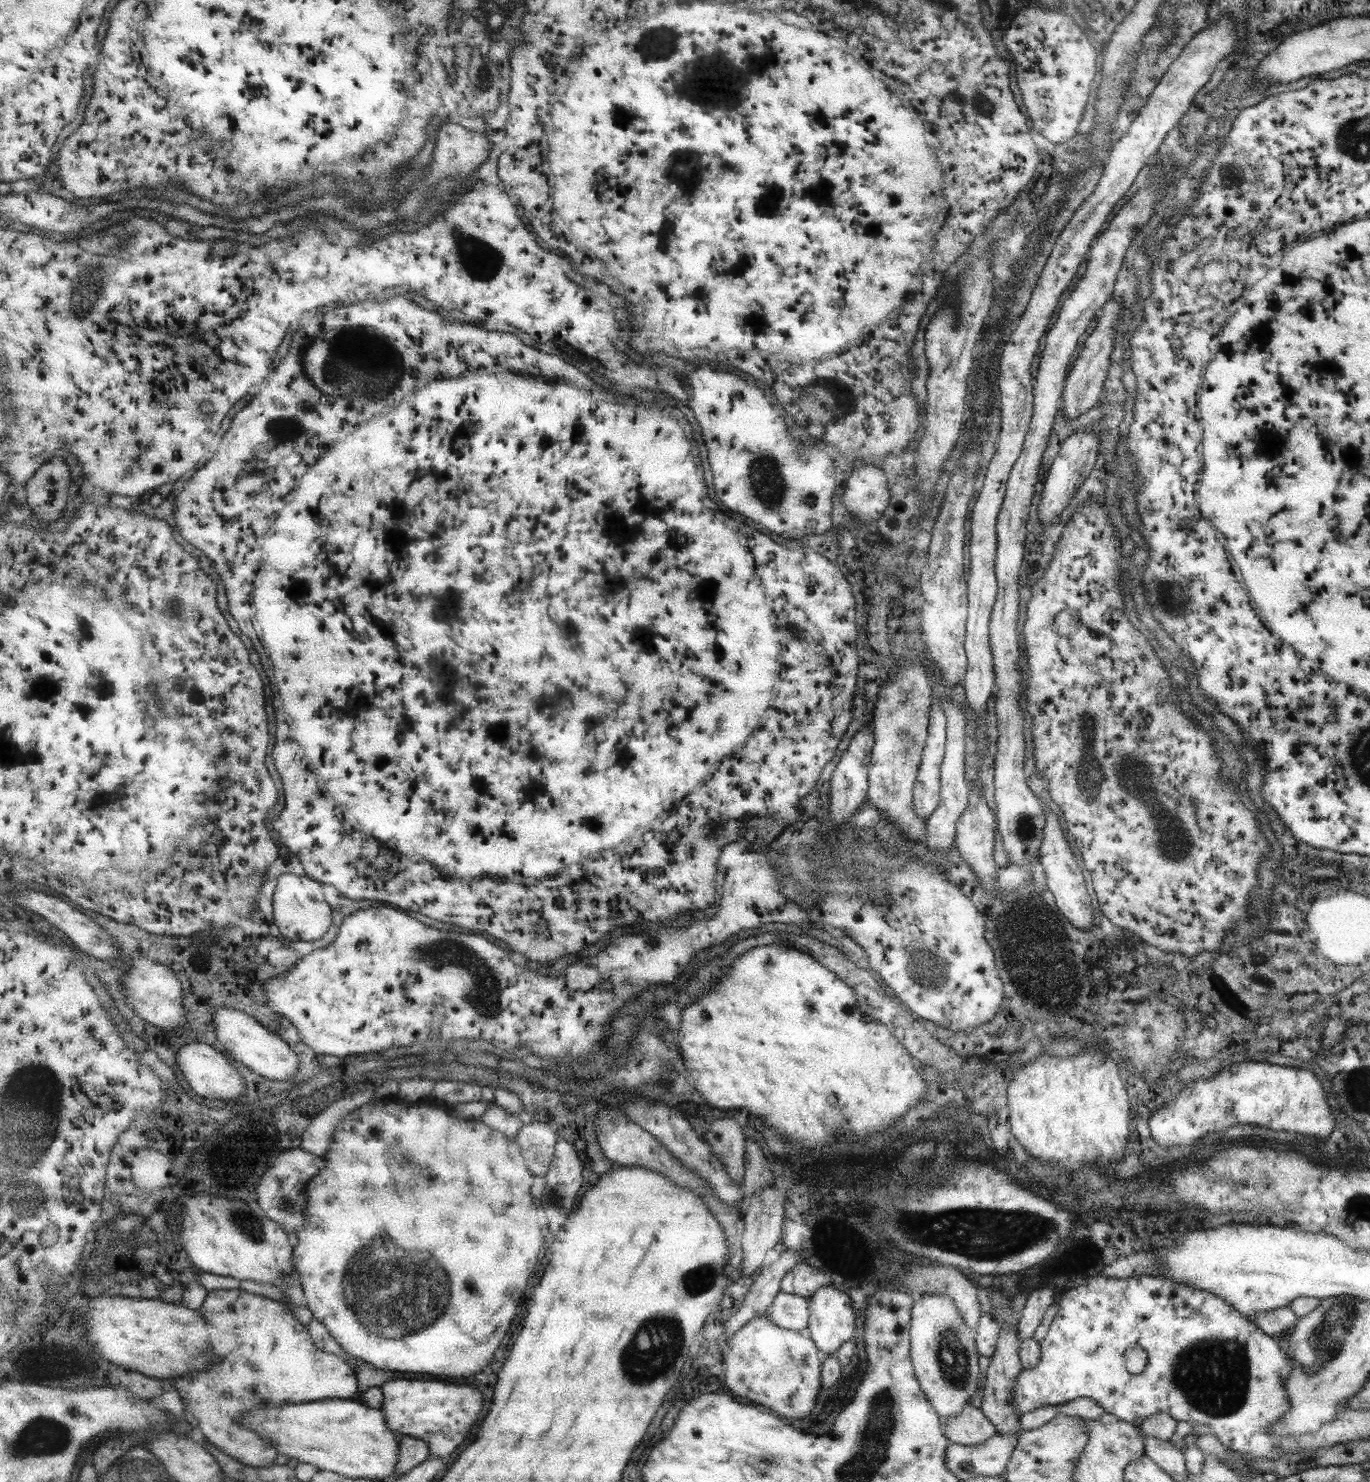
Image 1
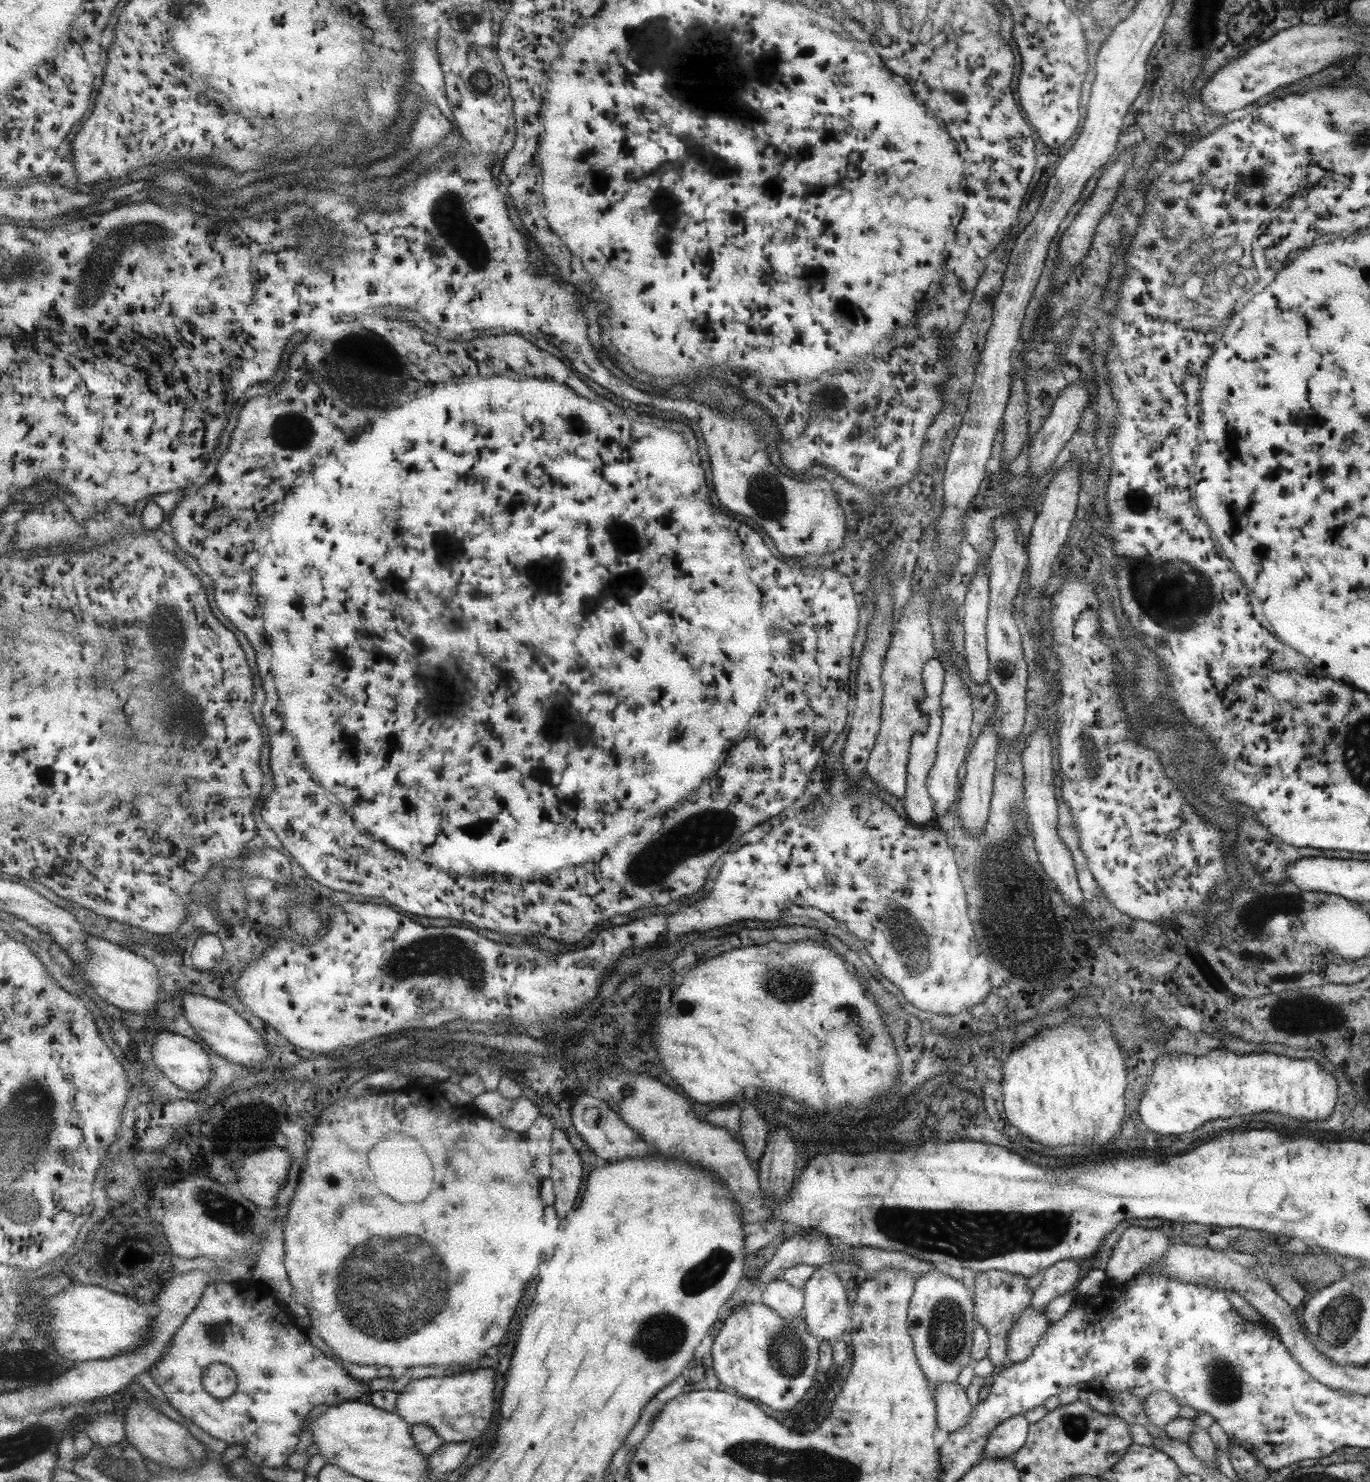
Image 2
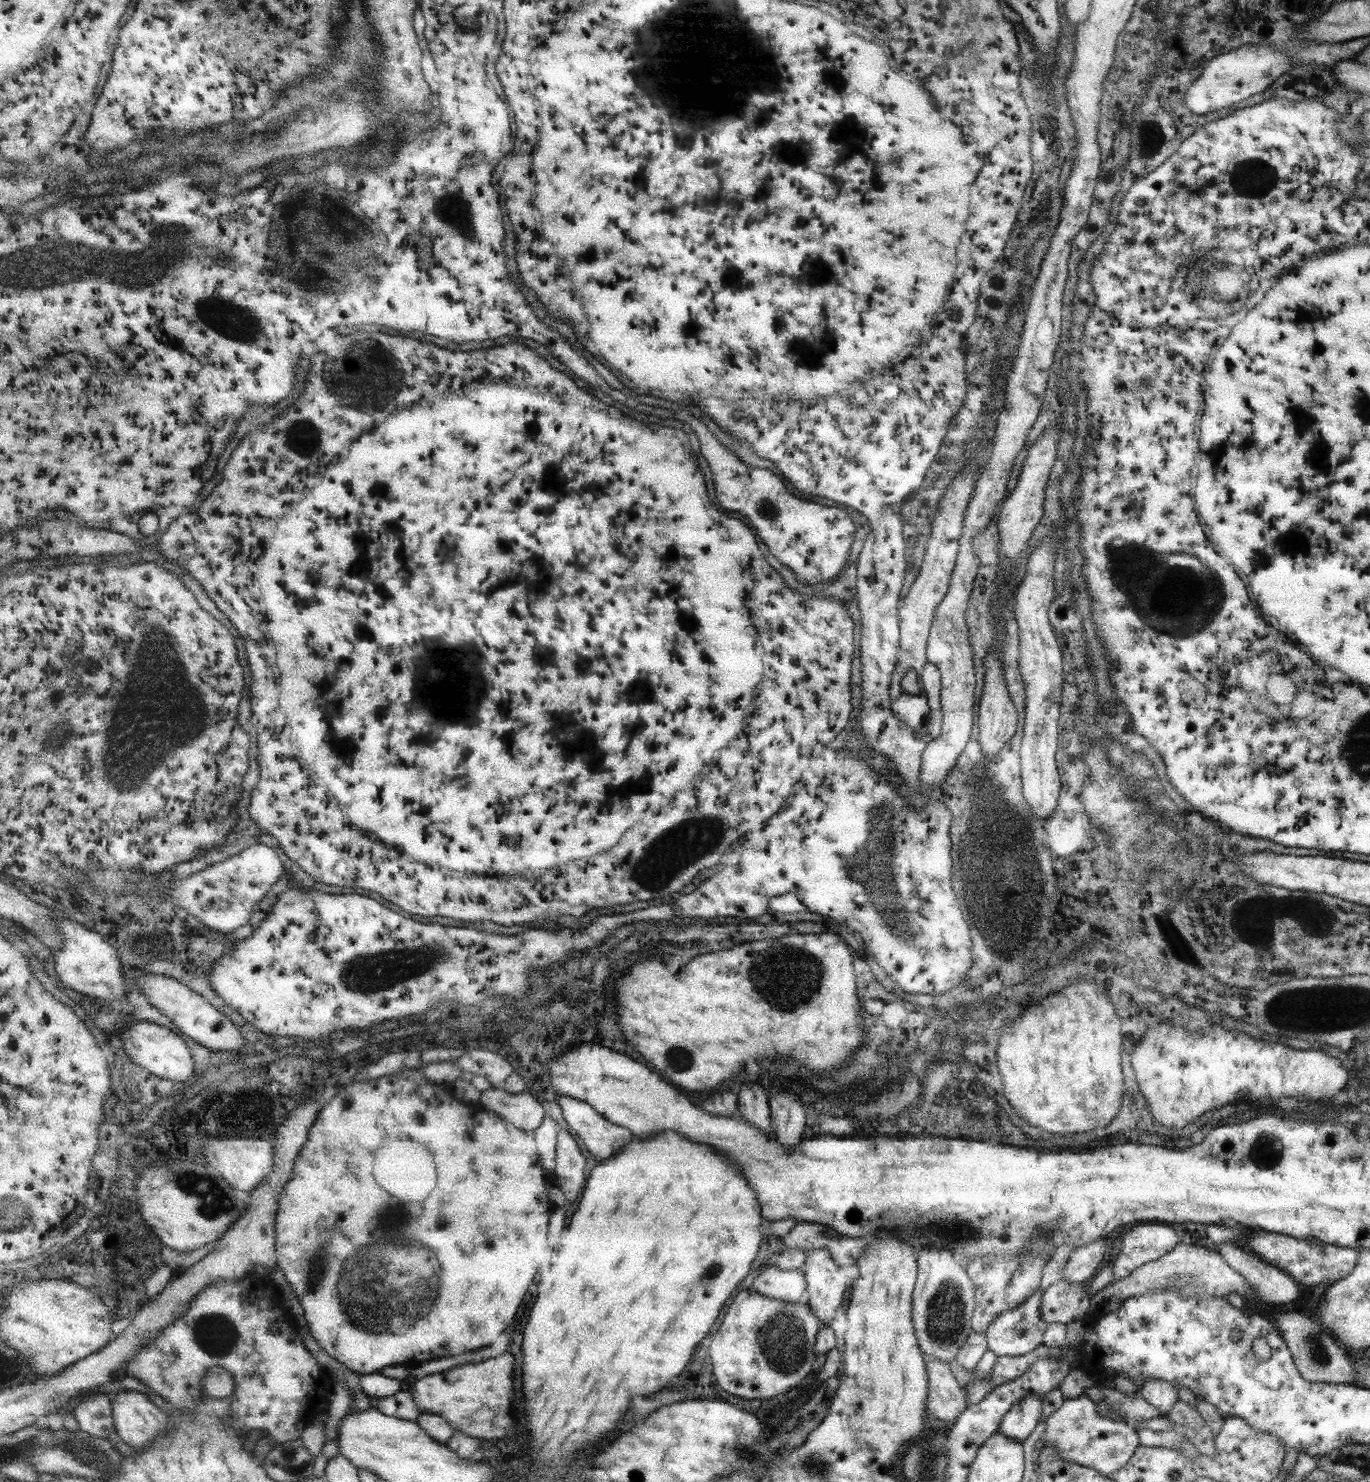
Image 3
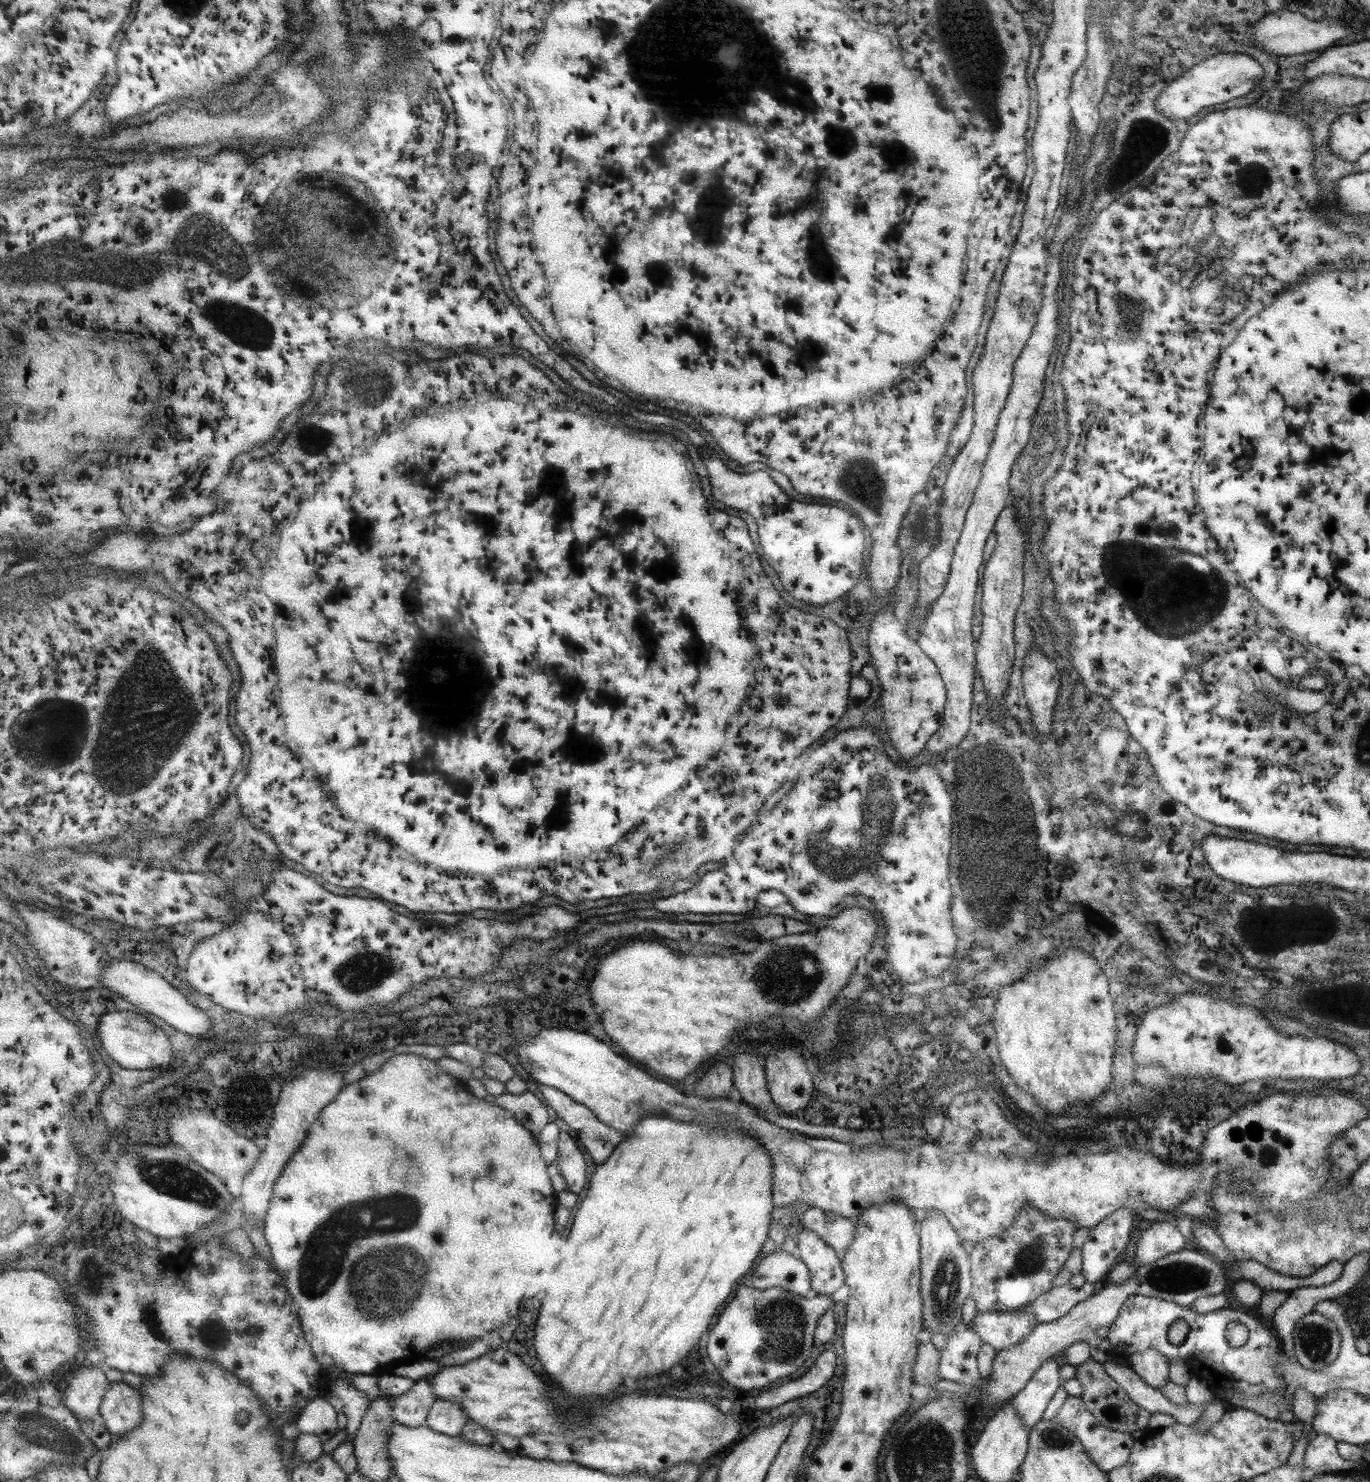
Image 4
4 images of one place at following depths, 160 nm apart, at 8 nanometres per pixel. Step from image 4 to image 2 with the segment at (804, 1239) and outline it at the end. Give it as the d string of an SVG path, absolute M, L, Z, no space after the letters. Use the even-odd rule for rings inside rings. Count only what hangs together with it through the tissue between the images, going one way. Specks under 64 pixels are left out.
M824 1266L814 1267L814 1272L802 1286L803 1303L800 1319L807 1326L807 1330L815 1338L819 1338L821 1342L828 1342L837 1339L837 1336L847 1328L849 1330L851 1308L847 1302L847 1294L845 1288L841 1286L840 1274L833 1268Z

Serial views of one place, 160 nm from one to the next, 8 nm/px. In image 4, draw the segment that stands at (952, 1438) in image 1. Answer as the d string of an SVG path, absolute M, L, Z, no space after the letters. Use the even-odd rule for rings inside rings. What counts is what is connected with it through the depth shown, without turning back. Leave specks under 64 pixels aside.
M924 1338L916 1353L917 1358L913 1368L915 1384L930 1388L931 1385L937 1384L942 1379L939 1372L940 1352Z

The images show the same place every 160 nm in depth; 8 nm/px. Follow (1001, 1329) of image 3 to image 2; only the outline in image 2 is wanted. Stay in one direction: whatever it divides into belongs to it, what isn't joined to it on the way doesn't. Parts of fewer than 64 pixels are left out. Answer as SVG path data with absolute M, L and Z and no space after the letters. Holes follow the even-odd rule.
M1029 1307L1019 1314L1007 1330L1005 1352L1010 1364L1023 1362L1031 1354L1049 1324L1042 1312L1033 1312Z

